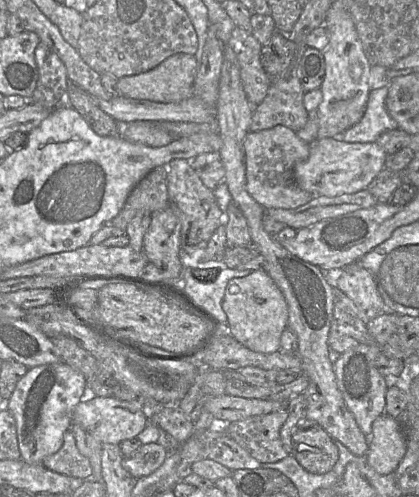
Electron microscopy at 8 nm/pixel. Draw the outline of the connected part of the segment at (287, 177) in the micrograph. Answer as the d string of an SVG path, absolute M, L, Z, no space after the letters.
M278 125L271 129L249 131L243 141L246 190L264 209L295 209L313 197L295 182L294 168L308 158L311 145L298 138L291 129Z

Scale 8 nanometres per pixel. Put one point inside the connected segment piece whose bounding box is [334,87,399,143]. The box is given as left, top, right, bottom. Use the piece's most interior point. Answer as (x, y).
(376, 119)

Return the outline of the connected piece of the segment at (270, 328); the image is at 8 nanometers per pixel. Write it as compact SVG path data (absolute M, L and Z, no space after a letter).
M252 271L245 277L229 280L222 309L227 316L229 334L241 345L265 354L280 350L280 338L288 323L288 308L282 292L266 271Z

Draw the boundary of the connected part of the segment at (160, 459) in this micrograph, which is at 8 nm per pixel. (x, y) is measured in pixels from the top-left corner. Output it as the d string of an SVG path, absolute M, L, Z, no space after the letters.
M165 443L143 444L130 458L124 458L123 467L135 478L148 476L157 470L169 455Z

